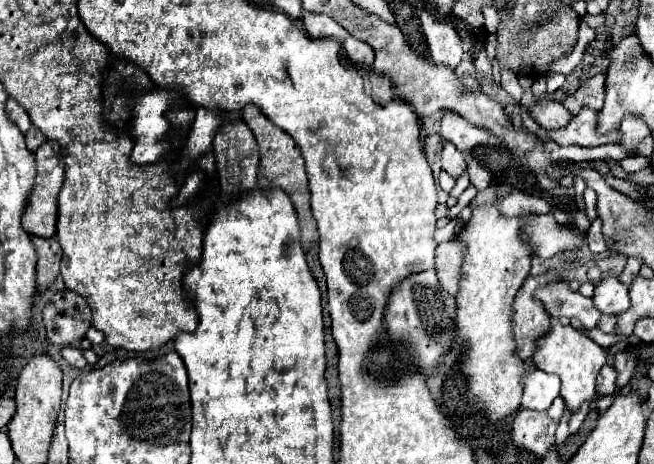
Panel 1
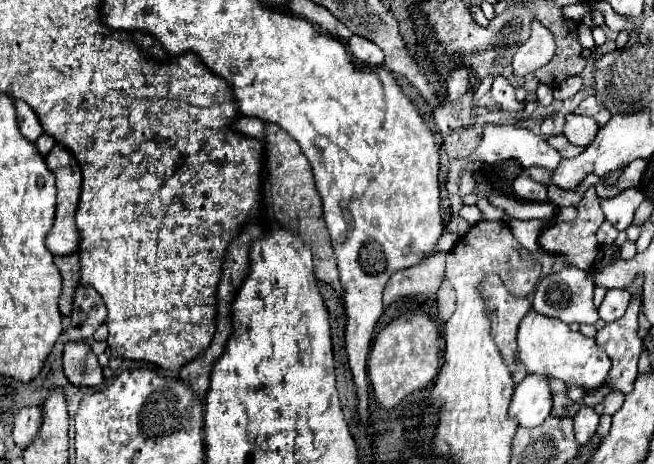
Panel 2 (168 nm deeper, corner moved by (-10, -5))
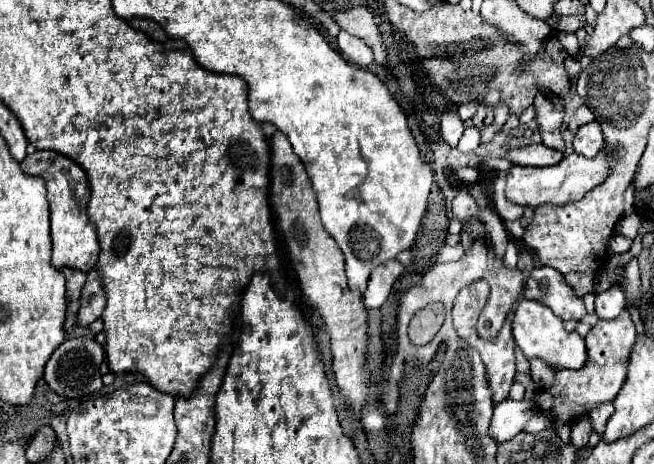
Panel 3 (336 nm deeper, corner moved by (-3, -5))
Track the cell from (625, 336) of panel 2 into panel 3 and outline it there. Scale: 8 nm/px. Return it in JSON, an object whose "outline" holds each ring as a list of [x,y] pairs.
{"outline":[[[623,310],[615,320],[597,322],[589,334],[585,336],[587,344],[587,362],[581,370],[555,368],[555,380],[549,388],[539,390],[537,408],[551,420],[553,430],[561,424],[571,424],[589,414],[589,410],[597,404],[611,402],[621,390],[627,376],[627,358],[631,346],[635,344],[635,324],[631,320],[629,310]]]}

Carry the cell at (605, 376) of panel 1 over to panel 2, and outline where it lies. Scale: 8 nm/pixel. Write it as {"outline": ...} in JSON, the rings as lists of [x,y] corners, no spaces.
{"outline":[[[612,390],[598,406],[594,406],[594,410],[598,414],[616,414],[620,408],[622,408],[622,402],[624,402],[624,394],[620,390]]]}

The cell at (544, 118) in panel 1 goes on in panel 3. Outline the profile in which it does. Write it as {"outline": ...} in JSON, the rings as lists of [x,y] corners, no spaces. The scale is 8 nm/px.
{"outline":[[[591,122],[591,124],[585,124],[577,130],[575,138],[573,138],[573,148],[577,154],[585,156],[585,158],[595,158],[599,154],[599,150],[603,148],[605,144],[605,138],[603,138],[603,132],[601,132],[601,126],[599,122]]]}

